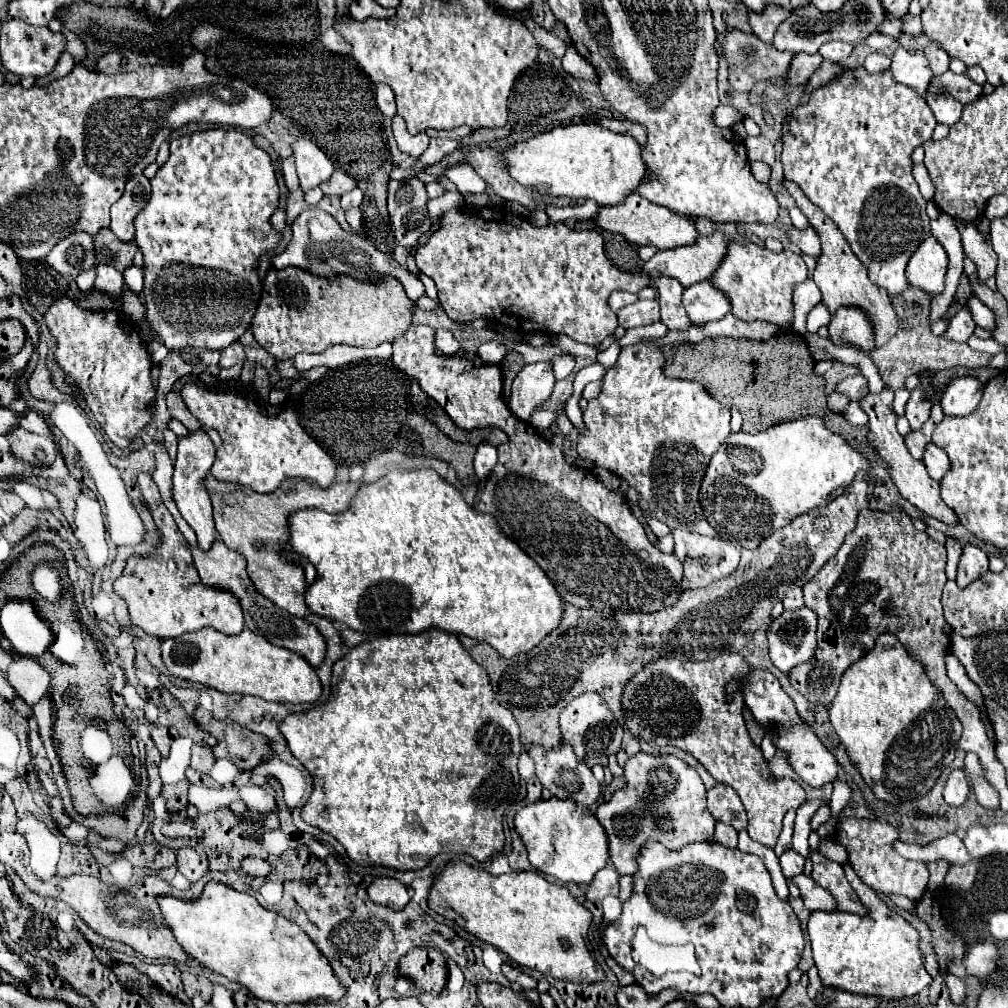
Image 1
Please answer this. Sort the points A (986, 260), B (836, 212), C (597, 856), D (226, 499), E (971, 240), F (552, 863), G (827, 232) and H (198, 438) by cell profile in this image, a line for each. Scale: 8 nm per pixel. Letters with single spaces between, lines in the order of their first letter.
A E
B
C F
D
G
H

